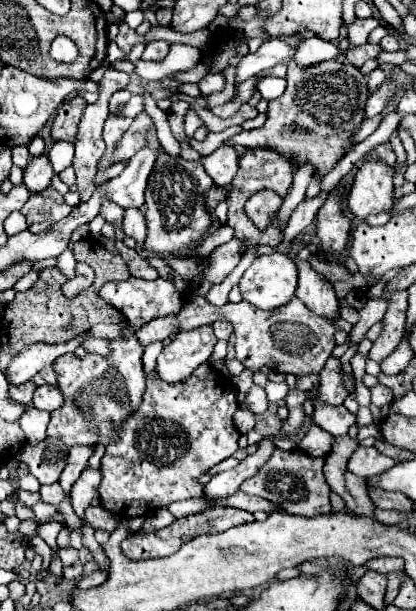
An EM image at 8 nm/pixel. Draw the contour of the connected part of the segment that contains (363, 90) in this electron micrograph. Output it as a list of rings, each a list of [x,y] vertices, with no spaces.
[[[327,60],[311,66],[311,72],[303,70],[303,92],[295,90],[285,90],[281,98],[269,102],[269,112],[267,112],[267,122],[261,128],[255,128],[251,132],[239,132],[227,140],[227,146],[241,144],[245,148],[267,148],[273,150],[281,156],[285,156],[293,166],[303,166],[311,164],[315,170],[315,176],[319,180],[325,178],[327,172],[333,170],[333,166],[349,152],[353,150],[353,134],[357,132],[357,126],[365,120],[365,104],[369,98],[369,88],[367,88],[367,76],[353,64],[339,62],[339,60]]]

